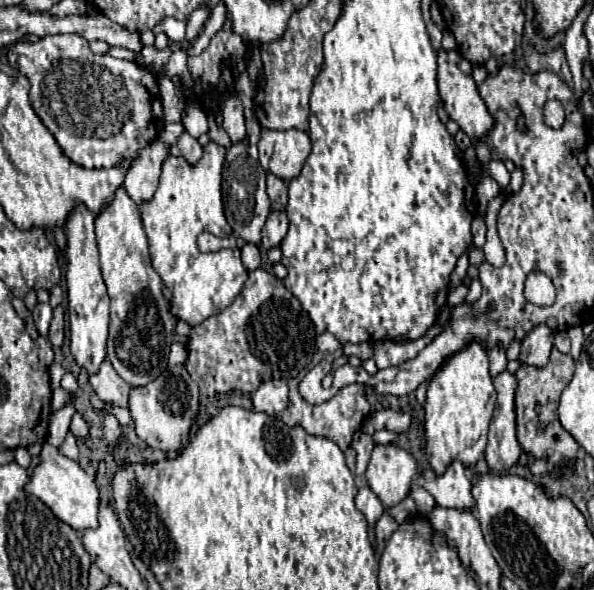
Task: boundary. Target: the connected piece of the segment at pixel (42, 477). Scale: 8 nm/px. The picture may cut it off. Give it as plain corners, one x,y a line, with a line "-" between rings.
45,444
41,450
41,462
35,466
31,480
25,484
23,488
27,494
37,496
43,504
47,504
51,508
51,512
65,524
69,524
75,530
87,530
97,526
97,506
99,506
99,490
93,482
93,478
89,478
81,466
63,456
59,452
59,448

